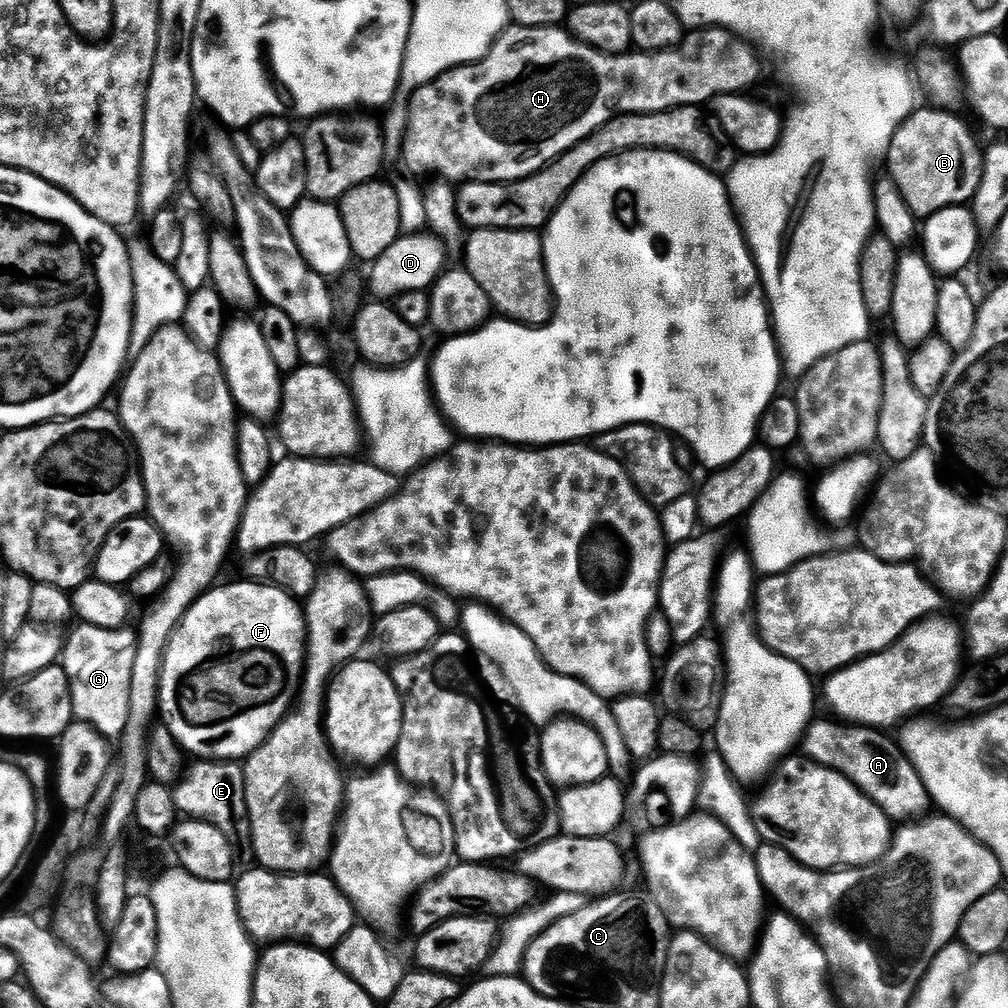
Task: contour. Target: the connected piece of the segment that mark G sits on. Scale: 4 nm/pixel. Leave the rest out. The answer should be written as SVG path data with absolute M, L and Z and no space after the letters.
M83 623L76 632L76 637L69 639L64 647L62 666L70 678L72 687L72 707L79 723L89 724L91 728L105 738L123 737L130 718L130 680L134 674L136 661L137 633L131 627L106 630L93 624Z

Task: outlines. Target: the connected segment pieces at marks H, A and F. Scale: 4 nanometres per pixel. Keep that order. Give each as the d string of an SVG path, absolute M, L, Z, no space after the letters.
M509 26L504 29L504 33L499 36L497 40L492 44L492 49L488 51L480 60L475 60L473 64L461 64L458 68L451 68L448 72L443 72L440 77L436 80L432 80L428 84L421 86L418 91L411 93L410 100L412 100L412 109L408 112L408 158L409 160L416 164L416 168L420 172L436 172L432 174L437 174L439 177L449 181L449 182L467 182L469 180L481 180L482 182L498 182L499 184L508 184L511 180L525 180L528 176L533 176L536 172L541 172L544 168L548 167L553 160L557 160L562 154L566 154L574 146L578 146L584 139L588 136L592 136L599 130L599 128L604 127L605 124L609 124L614 117L634 114L646 114L647 112L665 112L671 108L691 108L693 106L704 106L704 103L715 101L718 96L731 96L733 94L744 94L752 88L761 83L764 68L760 65L760 56L755 52L757 49L753 47L751 43L745 37L737 36L736 33L728 31L726 28L701 28L699 30L692 30L685 35L684 40L678 48L667 48L664 52L641 52L639 50L629 50L623 54L609 54L607 52L599 52L597 48L590 47L589 44L583 44L581 40L577 40L571 32L568 31L567 27L557 26L555 28L521 28L519 26Z
M813 719L804 731L802 748L804 744L803 755L807 759L842 774L893 821L906 822L929 811L926 786L912 761L904 755L903 747L893 737L892 741L883 731L832 720Z
M271 582L265 584L224 584L213 586L204 595L192 603L190 610L180 619L180 624L172 632L168 640L168 648L164 651L164 669L160 672L160 702L159 711L166 719L167 727L171 728L176 740L185 753L196 758L211 758L213 760L243 761L258 746L262 746L269 734L280 725L280 721L288 715L290 709L297 703L300 685L304 674L304 657L306 655L306 625L304 613L297 597L287 593L283 588L276 587Z

